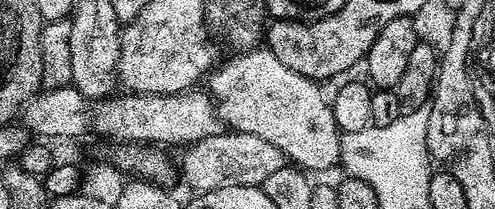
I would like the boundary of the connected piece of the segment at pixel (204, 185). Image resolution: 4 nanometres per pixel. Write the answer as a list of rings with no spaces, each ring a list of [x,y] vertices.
[[[218,132],[203,140],[186,146],[181,154],[181,178],[193,189],[193,192],[218,190],[228,186],[259,186],[264,178],[287,165],[287,159],[275,144],[267,144],[259,136],[238,134],[236,132]]]

